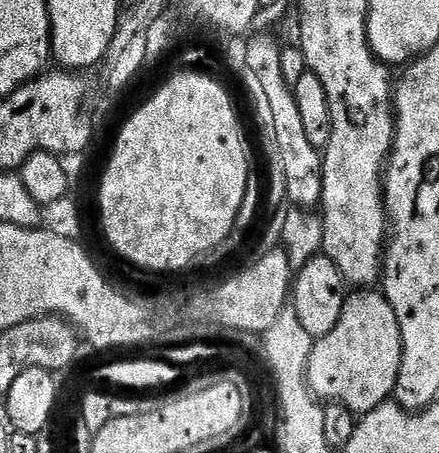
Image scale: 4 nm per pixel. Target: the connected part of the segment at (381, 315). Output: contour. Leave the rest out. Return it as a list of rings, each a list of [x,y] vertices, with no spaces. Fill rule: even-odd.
[[[353,291],[345,298],[339,323],[327,335],[314,340],[303,372],[314,398],[343,404],[353,414],[364,415],[393,397],[402,351],[399,319],[395,319],[395,311],[384,292]]]

